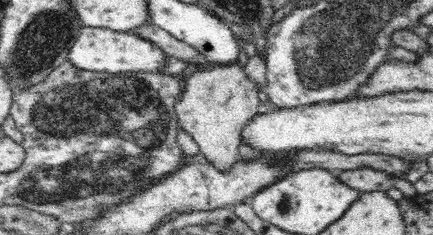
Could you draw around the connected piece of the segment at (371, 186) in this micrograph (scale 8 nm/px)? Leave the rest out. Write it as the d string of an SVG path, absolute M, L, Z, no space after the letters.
M359 166L353 170L338 172L339 179L346 183L351 189L359 190L361 193L385 192L392 189L403 193L406 198L412 198L417 195L415 186L408 182L406 178L390 176L388 172L375 170L368 166Z

